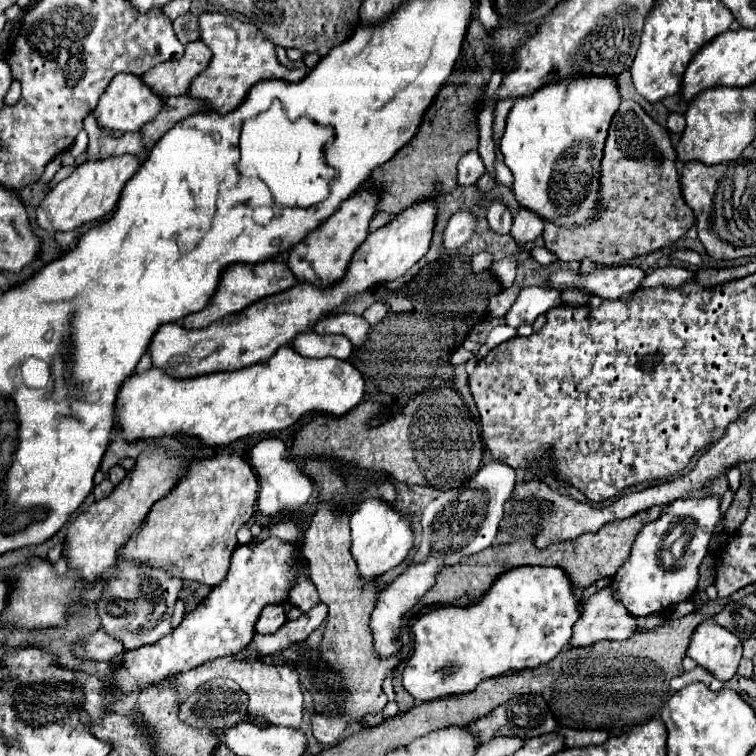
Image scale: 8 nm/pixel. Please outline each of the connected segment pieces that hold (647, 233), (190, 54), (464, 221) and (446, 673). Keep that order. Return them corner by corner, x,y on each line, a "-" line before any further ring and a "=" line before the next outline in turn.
622,101
612,117
600,163
598,199
604,205
598,213
600,217
578,227
560,227
542,219
544,247
560,261
594,259
604,265
620,265
678,241
694,223
694,213
682,197
674,163
676,153
670,143
670,133
636,101
=
190,41
180,59
166,61
156,69
150,69
142,75
142,79
144,83
152,85
152,89
156,89
156,93
160,93
164,99
180,95
186,93
192,81
208,67
210,57
212,51
202,41
=
456,211
450,217
448,227
444,231
444,247
454,249
466,245
476,233
476,225
478,225
478,217
472,211
=
516,567
498,575
490,589
472,605
442,605
418,617
412,623
414,651
408,659
402,683
404,689
420,703
452,693
468,693
482,679
504,675
508,671
522,671
552,661
562,649
570,645
572,627
580,619
582,603
574,593
574,585
562,567

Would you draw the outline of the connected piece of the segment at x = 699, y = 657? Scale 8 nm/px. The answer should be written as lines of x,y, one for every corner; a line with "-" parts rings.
704,619
690,637
688,655
710,673
716,673
720,681
728,681
736,675
742,659
742,641
712,619

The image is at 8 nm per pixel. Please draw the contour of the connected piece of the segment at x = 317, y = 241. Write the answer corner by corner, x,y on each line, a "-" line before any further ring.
376,187
354,193
350,199
346,199
340,205
340,209
334,213
334,217
330,217
324,225
320,225
320,229
316,229
316,233
310,233
308,237
304,237
304,241
300,241
300,245
292,247
288,253
288,267
296,275
296,279
312,281
320,287
326,287
326,285
338,281
338,277
344,275
352,253
368,237
370,221
378,211
380,197
382,197
382,191

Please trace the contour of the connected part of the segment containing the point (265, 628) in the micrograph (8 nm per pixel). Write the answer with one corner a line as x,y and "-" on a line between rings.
274,603
274,605
266,605
260,613
260,619
256,623
256,631
258,633
276,633
282,625
286,623
286,613
284,607

